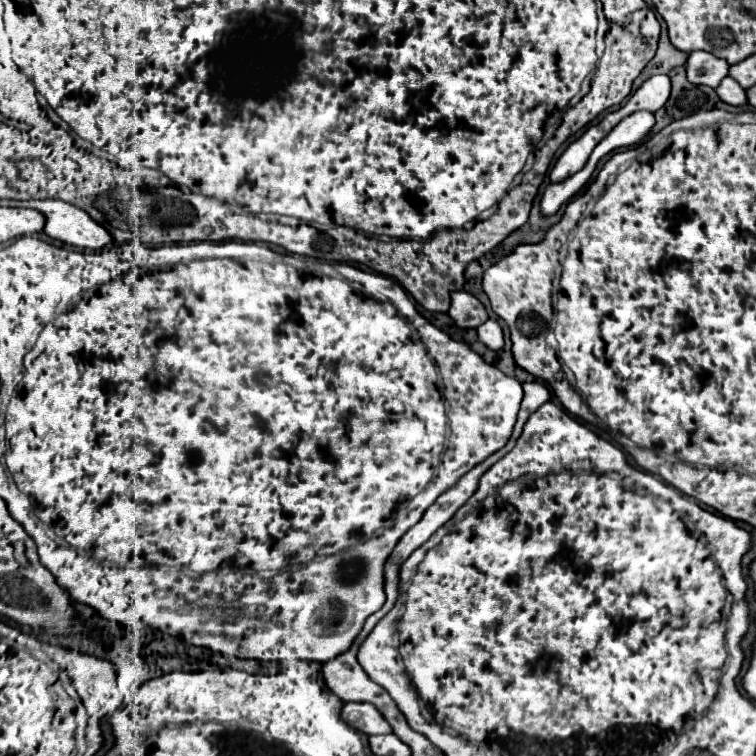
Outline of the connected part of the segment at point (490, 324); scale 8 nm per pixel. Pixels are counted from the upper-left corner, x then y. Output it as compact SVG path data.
M486 320L478 326L478 338L482 344L486 344L490 350L500 350L504 346L502 328L496 320Z

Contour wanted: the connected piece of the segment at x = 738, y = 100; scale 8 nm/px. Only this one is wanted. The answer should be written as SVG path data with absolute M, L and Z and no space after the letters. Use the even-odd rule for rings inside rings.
M730 76L724 78L722 80L722 86L718 86L716 90L718 90L718 96L722 100L726 100L728 104L732 104L732 106L742 106L742 104L748 102L746 90L734 78L730 78Z

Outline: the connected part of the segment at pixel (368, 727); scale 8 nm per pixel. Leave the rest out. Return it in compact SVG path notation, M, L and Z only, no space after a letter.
M356 702L344 704L342 718L352 728L356 728L358 732L364 732L368 736L372 736L372 734L390 734L392 732L392 726L388 724L388 720L382 714L378 714L378 710L370 704L356 704Z

